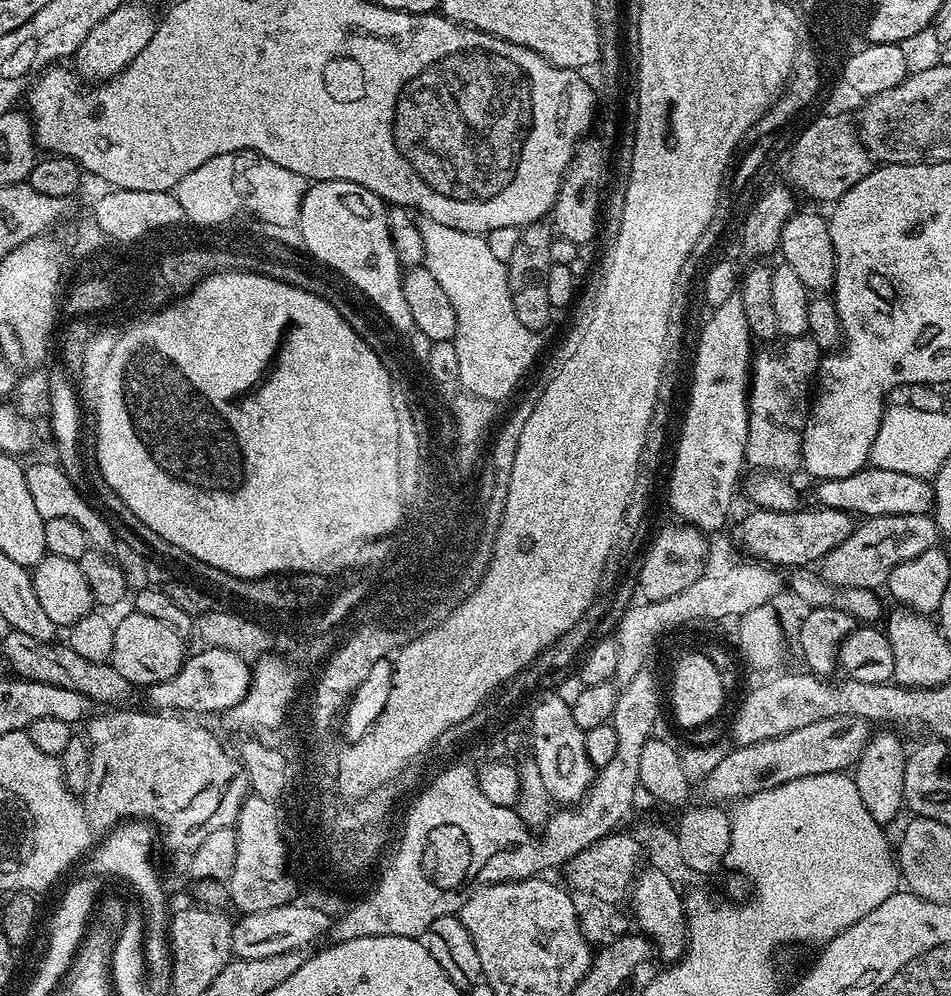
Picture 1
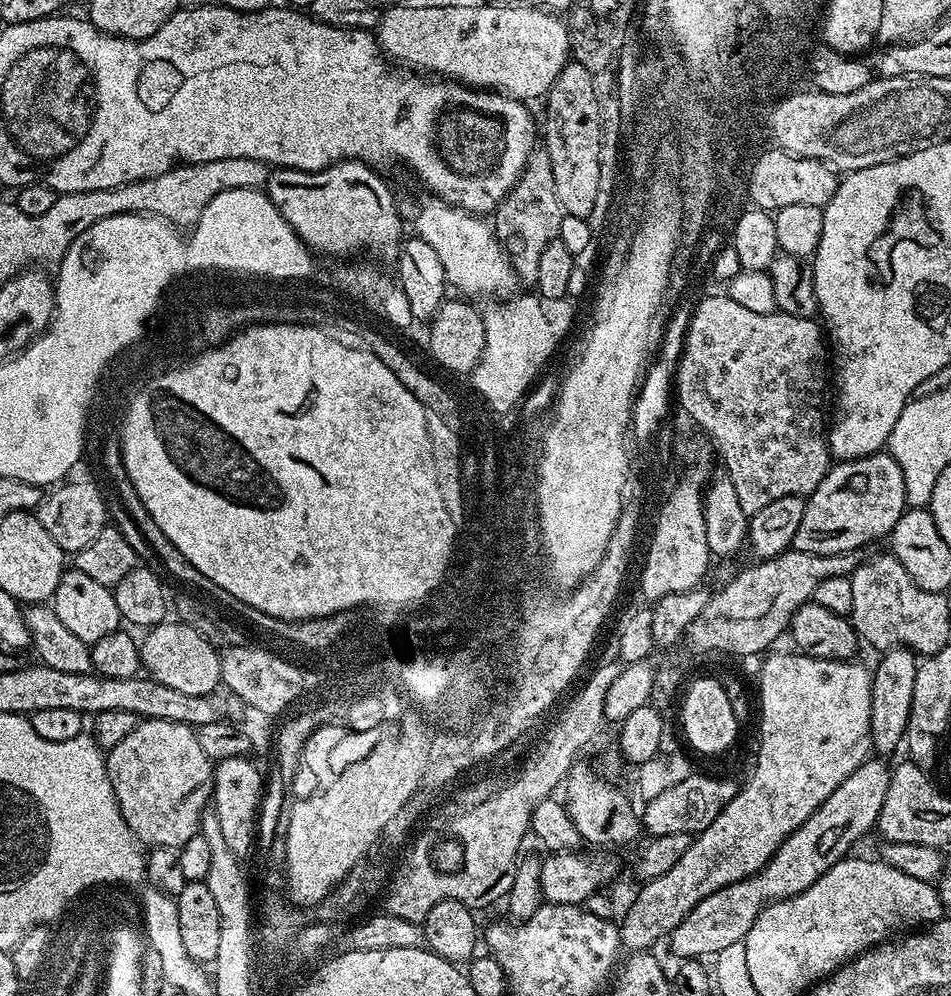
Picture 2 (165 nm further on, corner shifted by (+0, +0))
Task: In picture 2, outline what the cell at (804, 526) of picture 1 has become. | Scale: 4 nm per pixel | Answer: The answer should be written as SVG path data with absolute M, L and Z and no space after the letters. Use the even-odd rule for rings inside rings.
M887 451L833 463L826 478L806 497L802 523L798 525L798 534L794 534L792 548L806 554L842 554L867 549L867 544L883 536L891 537L907 502L902 466Z

